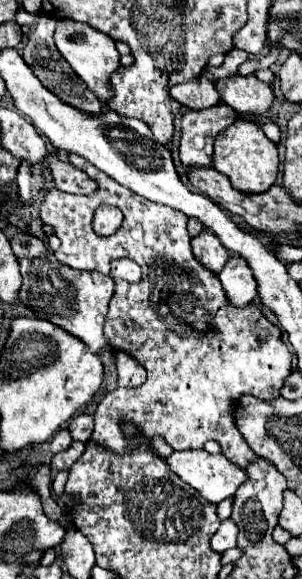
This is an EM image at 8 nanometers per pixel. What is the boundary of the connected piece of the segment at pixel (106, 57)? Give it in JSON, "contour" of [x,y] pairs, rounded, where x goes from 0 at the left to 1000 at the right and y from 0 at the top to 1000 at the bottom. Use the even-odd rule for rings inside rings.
{"contour":[[[195,33],[189,50],[182,50],[182,78],[195,92],[222,102],[222,109],[242,116],[255,130],[288,143],[288,150],[341,174],[354,178],[361,168],[374,164],[361,154],[361,130],[394,119],[394,88],[381,85],[381,74],[361,60],[281,43],[255,40],[235,33]]]}

